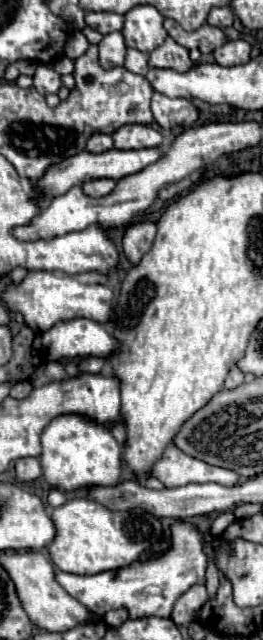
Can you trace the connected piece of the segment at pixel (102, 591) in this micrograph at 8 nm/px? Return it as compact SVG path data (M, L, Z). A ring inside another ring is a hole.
M174 522L170 526L170 546L166 552L94 576L56 572L56 578L58 584L70 596L74 596L78 602L82 602L86 608L90 608L100 616L104 616L108 610L124 608L130 618L146 618L146 616L168 618L178 596L182 596L194 584L206 584L206 568L210 558L206 554L204 536L206 532L198 530L198 526L190 522Z

